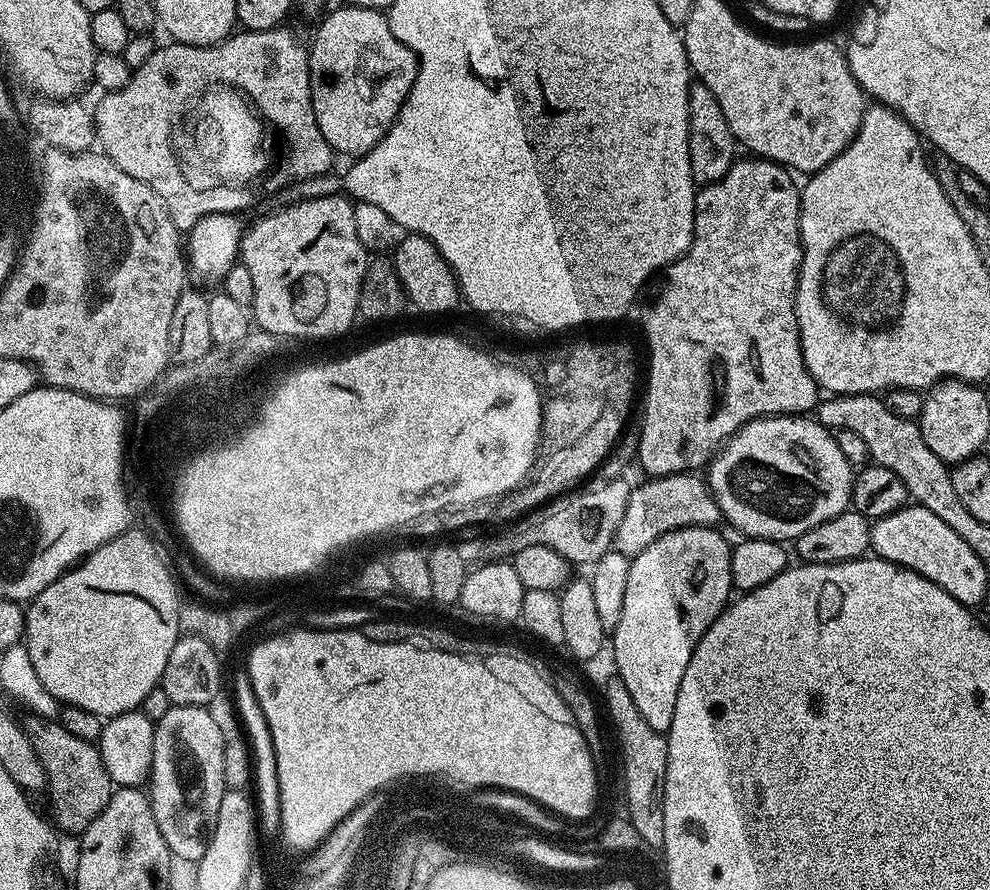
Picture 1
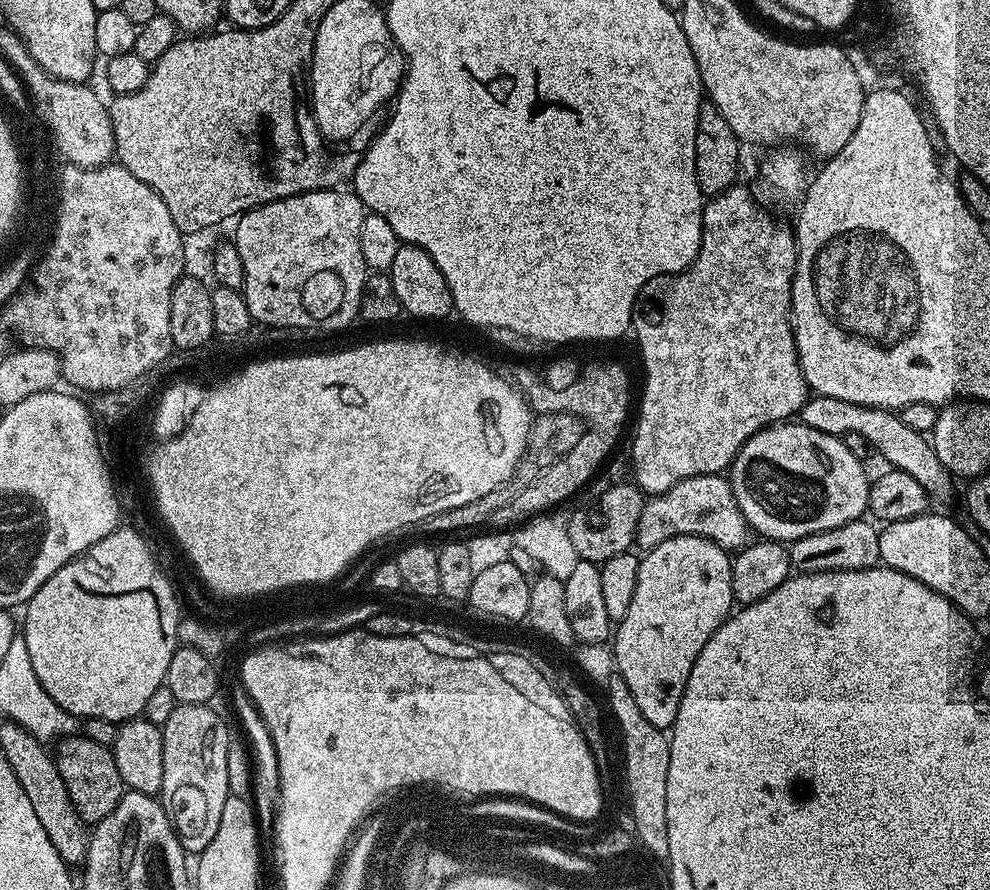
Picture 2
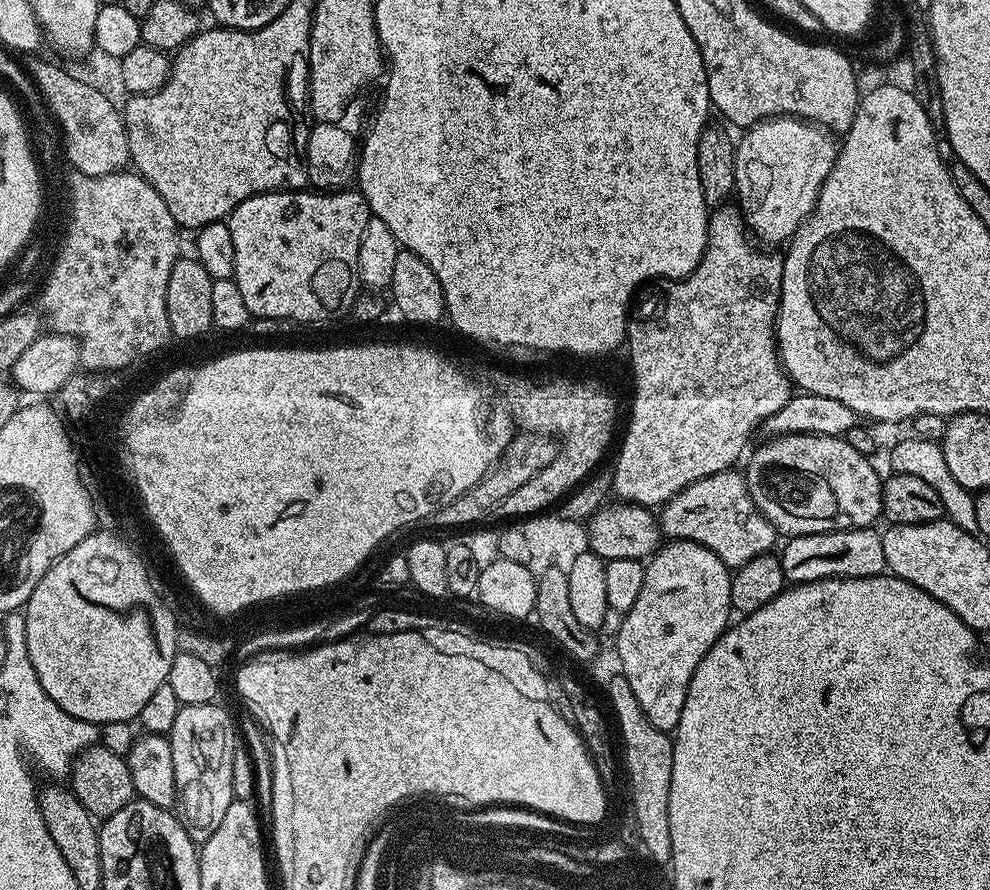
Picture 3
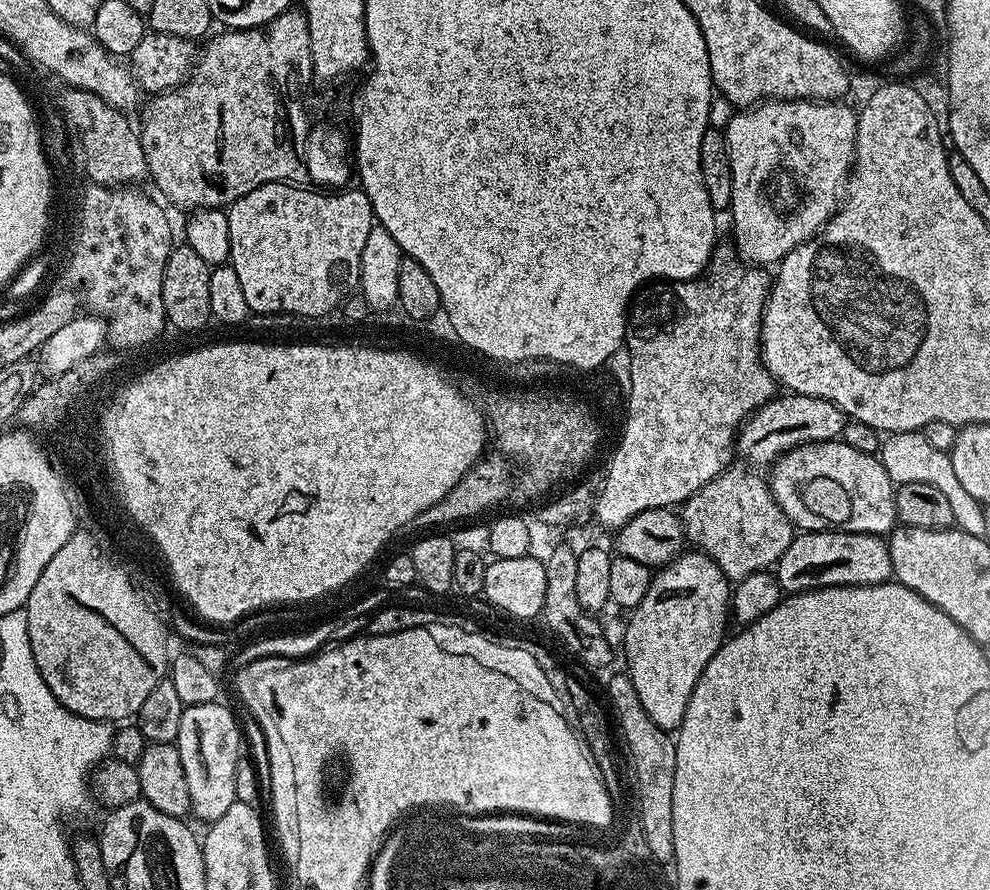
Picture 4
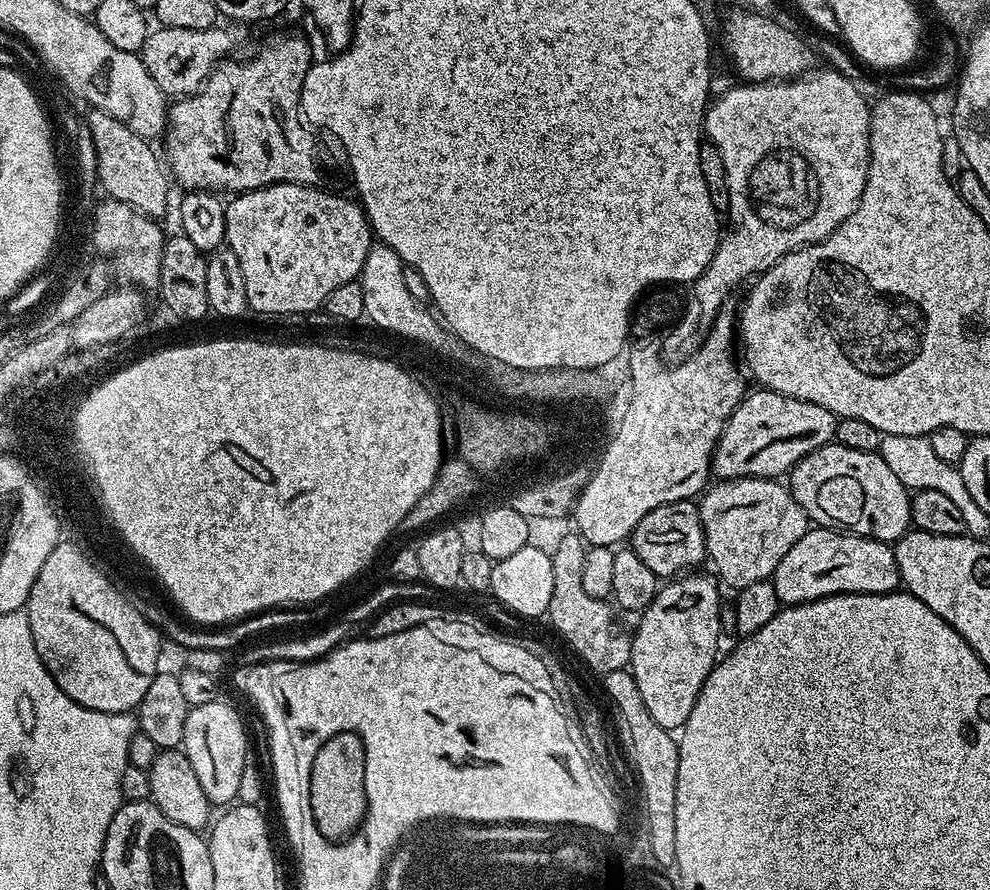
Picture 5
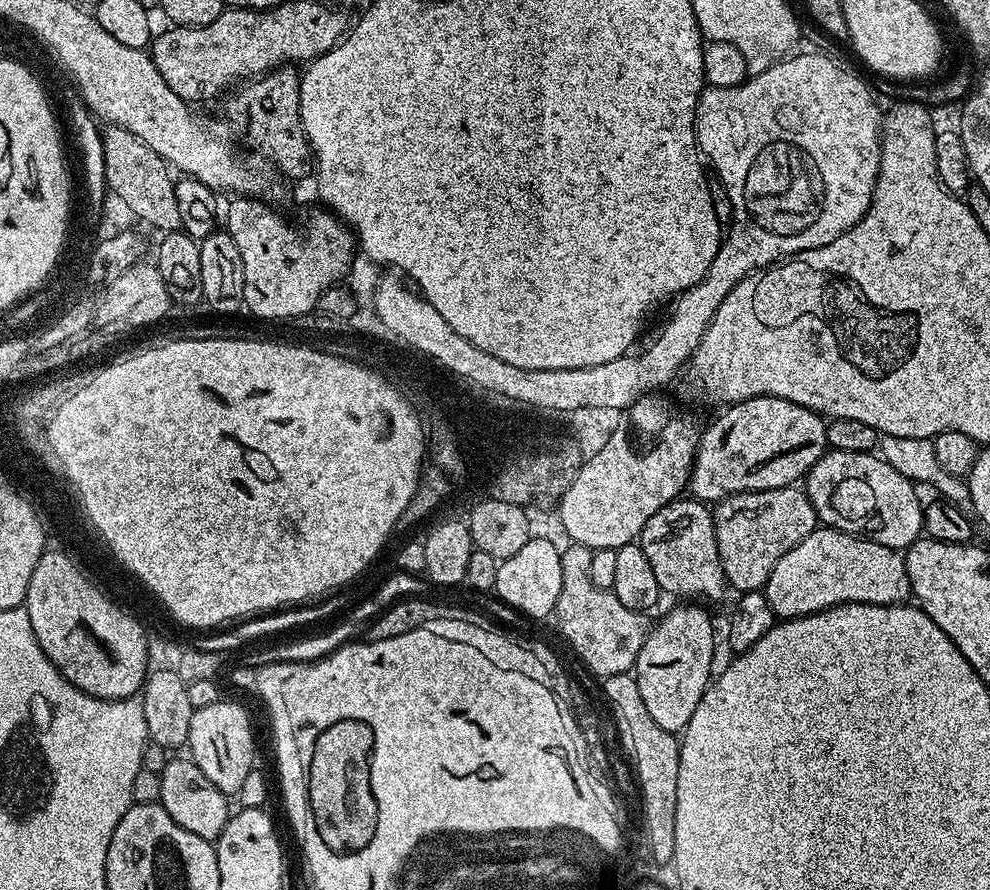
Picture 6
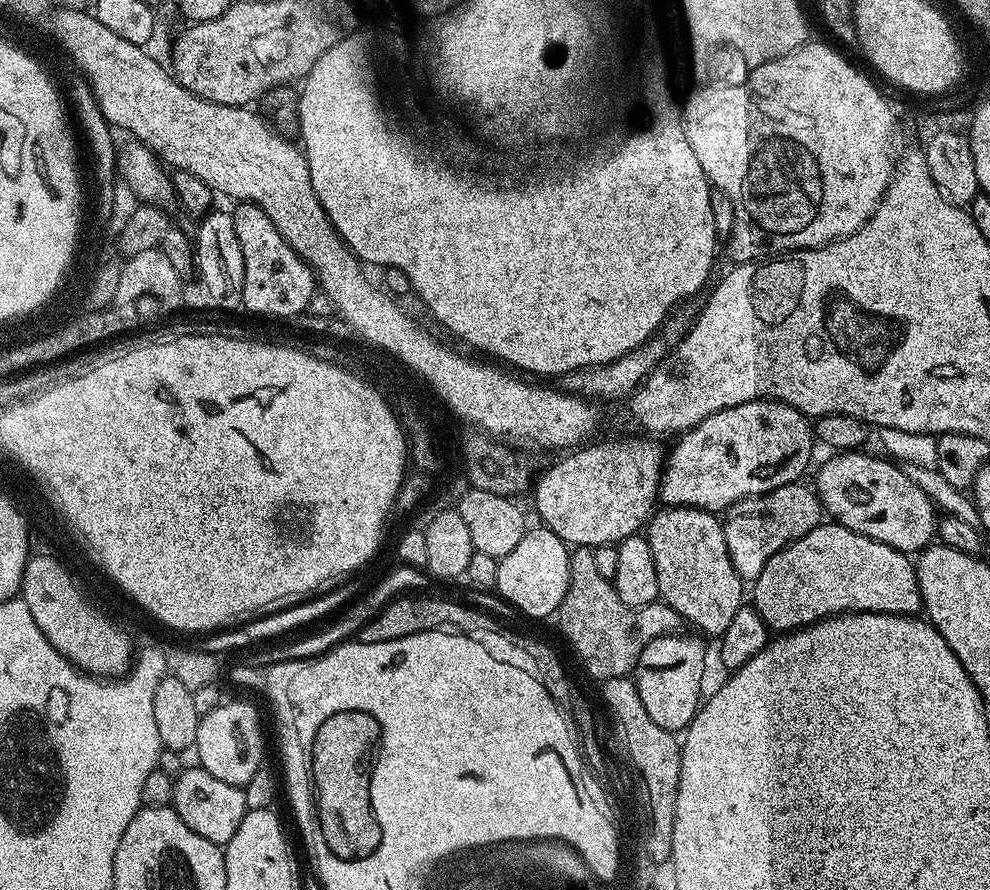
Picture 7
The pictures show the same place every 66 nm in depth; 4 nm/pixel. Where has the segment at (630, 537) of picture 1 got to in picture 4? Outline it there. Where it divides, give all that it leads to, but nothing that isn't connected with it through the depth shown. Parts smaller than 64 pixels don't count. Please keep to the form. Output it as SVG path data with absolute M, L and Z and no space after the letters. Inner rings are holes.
M729 466L718 473L702 490L698 490L689 500L684 501L678 515L684 523L684 534L692 540L699 551L704 552L720 567L722 574L729 582L746 578L755 572L767 572L779 564L782 554L792 545L794 539L794 525L786 518L786 514L778 506L768 488L767 479L763 475L755 476L747 467L736 468Z

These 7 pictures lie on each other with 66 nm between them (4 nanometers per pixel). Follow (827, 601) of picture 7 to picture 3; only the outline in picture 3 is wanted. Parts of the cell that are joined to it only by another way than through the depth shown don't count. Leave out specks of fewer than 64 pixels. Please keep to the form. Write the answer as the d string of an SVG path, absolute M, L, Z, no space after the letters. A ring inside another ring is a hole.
M869 526L791 537L784 552L779 553L785 581L805 584L815 580L845 580L881 575L886 568L886 554L882 554L882 535L876 530Z

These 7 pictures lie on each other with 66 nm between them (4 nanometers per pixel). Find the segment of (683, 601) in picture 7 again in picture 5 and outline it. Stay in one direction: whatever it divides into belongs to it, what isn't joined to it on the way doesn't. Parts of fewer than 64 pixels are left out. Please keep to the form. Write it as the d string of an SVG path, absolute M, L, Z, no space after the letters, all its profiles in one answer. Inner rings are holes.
M692 500L670 502L666 506L658 506L650 510L634 526L630 537L630 547L658 578L675 578L689 570L696 570L706 560L706 542L700 521L699 507Z

